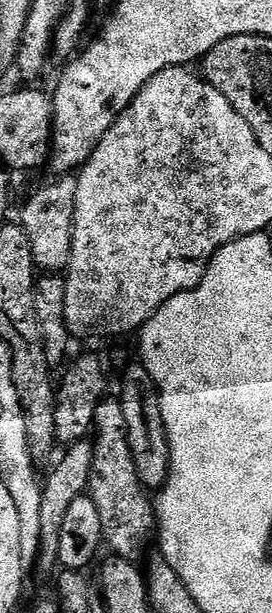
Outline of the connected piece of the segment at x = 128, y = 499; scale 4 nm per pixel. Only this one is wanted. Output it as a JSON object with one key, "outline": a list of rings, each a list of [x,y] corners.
{"outline":[[[117,396],[103,397],[96,407],[96,419],[92,430],[94,458],[88,495],[100,511],[102,540],[113,556],[138,559],[146,544],[156,533],[156,509],[148,490],[140,483],[136,471],[136,459],[132,459],[132,447],[128,447],[128,422],[124,419],[124,407]]]}

